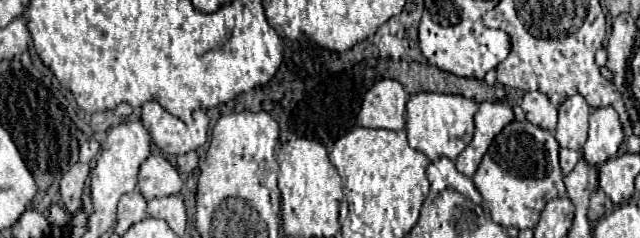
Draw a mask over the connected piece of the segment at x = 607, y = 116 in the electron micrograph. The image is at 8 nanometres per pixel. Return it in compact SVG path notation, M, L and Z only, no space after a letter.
M599 107L589 117L589 139L583 145L583 157L591 165L599 165L617 155L623 137L619 113L613 107Z

